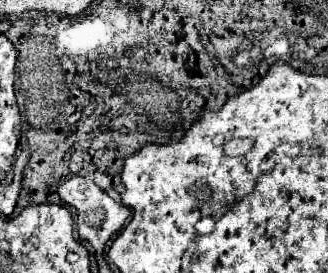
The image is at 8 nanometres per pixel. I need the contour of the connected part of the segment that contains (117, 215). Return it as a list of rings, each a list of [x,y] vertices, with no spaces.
[[[72,176],[64,184],[60,184],[58,194],[60,194],[62,202],[66,202],[68,206],[72,206],[76,210],[76,226],[78,226],[80,238],[82,240],[88,240],[92,244],[92,248],[96,250],[96,254],[102,256],[102,250],[106,246],[106,240],[110,240],[112,234],[118,232],[124,226],[130,210],[124,204],[118,204],[116,200],[112,200],[90,178],[82,178],[82,176]]]

